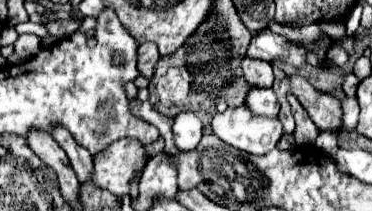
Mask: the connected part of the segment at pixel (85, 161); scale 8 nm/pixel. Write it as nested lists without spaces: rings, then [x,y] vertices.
[[[58,127],[58,131],[54,131],[52,137],[66,151],[66,155],[68,155],[68,159],[78,175],[78,181],[88,183],[92,179],[92,173],[94,173],[92,155],[84,147],[78,147],[78,143],[74,143],[74,139],[70,139],[70,133],[62,131],[62,127]]]

